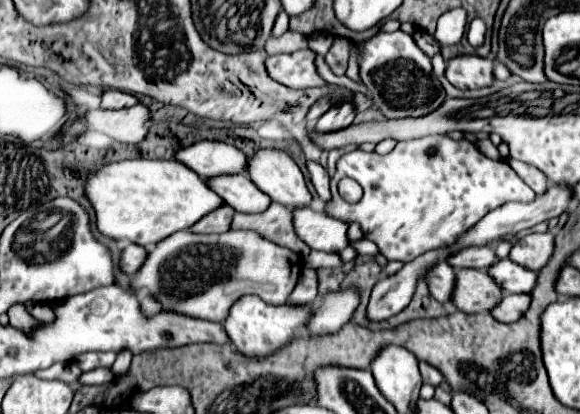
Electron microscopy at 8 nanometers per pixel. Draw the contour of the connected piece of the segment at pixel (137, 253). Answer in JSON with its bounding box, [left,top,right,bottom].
[120,245,146,275]

